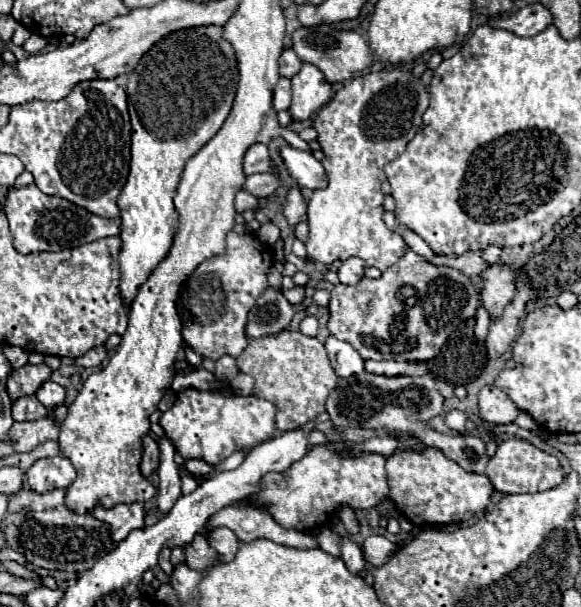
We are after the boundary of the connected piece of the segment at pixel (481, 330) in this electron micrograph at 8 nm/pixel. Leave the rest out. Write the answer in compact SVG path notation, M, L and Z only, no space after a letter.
M479 300L479 310L481 314L477 314L477 324L475 324L475 336L479 342L483 342L483 338L487 336L487 328L489 328L489 312L483 308L483 302Z

